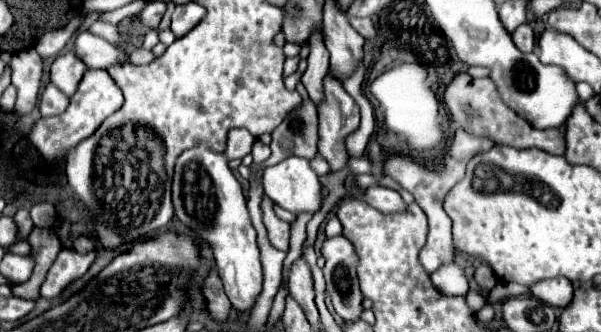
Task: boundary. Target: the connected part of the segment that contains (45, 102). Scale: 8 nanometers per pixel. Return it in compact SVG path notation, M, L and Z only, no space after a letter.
M48 82L40 96L38 108L40 108L42 116L56 116L68 108L68 102L70 102L70 98L64 92L60 92L52 82Z

